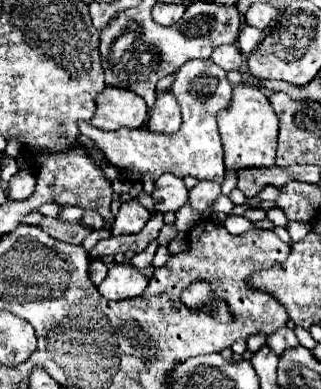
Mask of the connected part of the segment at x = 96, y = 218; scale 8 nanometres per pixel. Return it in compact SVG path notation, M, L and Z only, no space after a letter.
M85 210L83 218L81 218L81 224L89 226L89 230L99 230L103 226L103 218L101 218L101 214L97 214L93 210Z

